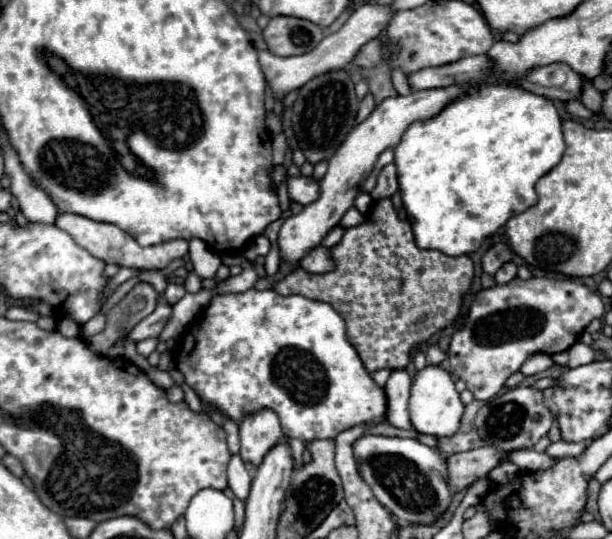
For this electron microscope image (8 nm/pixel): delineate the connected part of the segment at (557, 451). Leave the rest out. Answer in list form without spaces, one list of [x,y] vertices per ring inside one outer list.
[[[557,441],[557,443],[551,443],[551,447],[547,449],[547,453],[551,457],[557,457],[557,459],[565,459],[565,457],[579,457],[585,447],[589,445],[589,441],[585,443],[569,443],[569,441]]]

